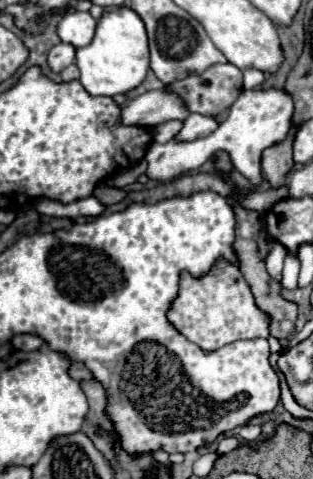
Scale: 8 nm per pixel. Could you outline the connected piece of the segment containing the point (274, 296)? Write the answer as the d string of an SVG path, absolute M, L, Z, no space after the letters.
M257 231L255 239L241 239L241 237L237 237L237 241L235 241L235 249L237 249L239 259L241 259L241 273L243 273L245 281L247 281L249 287L251 287L251 293L253 293L253 297L255 297L255 305L257 305L265 315L269 315L269 319L271 319L271 321L269 321L269 333L271 333L273 337L277 337L277 339L289 339L289 337L295 333L297 305L291 303L291 301L285 301L285 299L281 297L281 285L275 283L275 281L269 277L267 269L265 269L265 257L267 257L271 245L273 245L273 243L267 241L267 237L265 237L263 231Z

